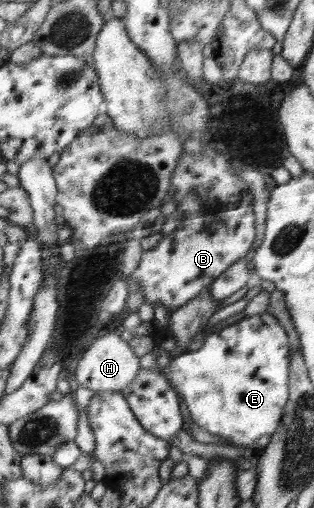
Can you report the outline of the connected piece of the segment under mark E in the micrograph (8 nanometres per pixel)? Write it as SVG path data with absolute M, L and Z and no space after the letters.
M269 312L250 317L240 317L222 324L206 337L200 349L184 352L173 358L166 369L161 369L166 380L176 387L176 392L184 399L192 421L206 429L208 433L228 439L227 444L262 451L270 443L276 431L282 411L288 403L288 379L290 379L290 347L284 327L278 325L276 318Z

